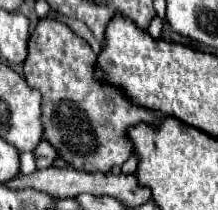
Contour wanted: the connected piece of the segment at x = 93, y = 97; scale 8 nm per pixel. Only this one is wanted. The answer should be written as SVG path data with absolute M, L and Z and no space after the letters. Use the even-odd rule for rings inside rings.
M47 17L39 21L31 33L23 75L27 85L43 95L45 139L59 149L61 159L87 173L109 173L113 165L125 163L133 151L127 135L129 127L147 123L157 129L159 115L147 107L131 103L121 89L97 79L93 75L95 65L97 55L89 43L73 33L63 21Z

